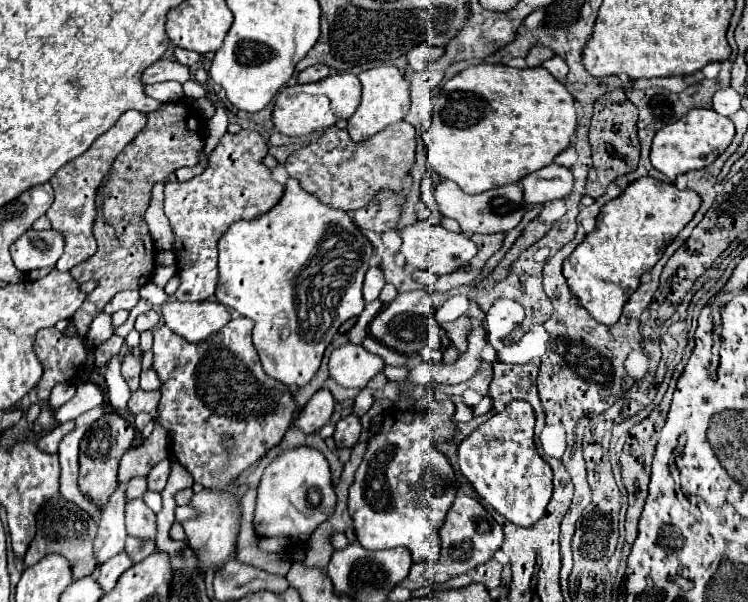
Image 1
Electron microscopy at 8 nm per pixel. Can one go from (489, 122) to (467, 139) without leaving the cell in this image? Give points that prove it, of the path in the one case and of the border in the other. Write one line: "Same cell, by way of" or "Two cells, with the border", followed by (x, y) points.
Same cell, by way of (477, 130)

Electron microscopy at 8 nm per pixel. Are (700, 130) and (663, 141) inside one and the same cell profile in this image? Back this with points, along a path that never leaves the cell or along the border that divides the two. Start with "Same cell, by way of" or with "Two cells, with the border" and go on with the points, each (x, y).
Same cell, by way of (682, 138)

